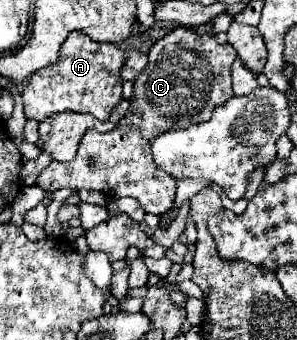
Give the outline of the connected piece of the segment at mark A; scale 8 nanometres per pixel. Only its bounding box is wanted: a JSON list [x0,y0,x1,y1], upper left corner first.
[23,31,123,121]

